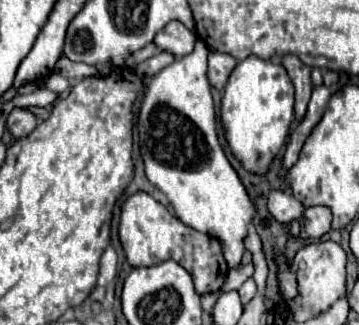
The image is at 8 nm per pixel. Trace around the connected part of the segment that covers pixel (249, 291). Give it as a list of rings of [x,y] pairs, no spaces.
[[[248,279],[242,287],[240,287],[240,299],[242,299],[242,305],[246,305],[246,303],[250,303],[252,299],[254,299],[254,295],[256,295],[256,283],[254,283],[254,279]]]

